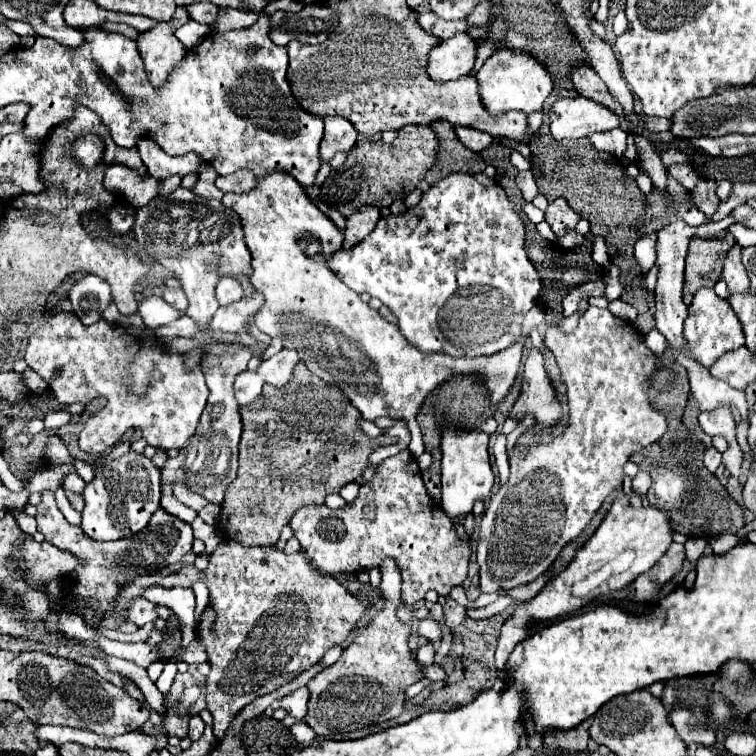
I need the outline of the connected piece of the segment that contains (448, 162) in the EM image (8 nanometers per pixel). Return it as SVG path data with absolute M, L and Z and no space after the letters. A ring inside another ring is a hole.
M434 121L434 123L430 123L430 129L438 137L436 161L434 161L434 165L430 167L430 171L424 177L430 185L434 185L436 181L440 181L446 175L456 173L456 171L464 171L464 173L470 173L470 175L474 175L478 171L484 171L484 167L486 167L484 159L478 153L470 151L468 147L464 147L460 143L460 139L454 133L452 123Z

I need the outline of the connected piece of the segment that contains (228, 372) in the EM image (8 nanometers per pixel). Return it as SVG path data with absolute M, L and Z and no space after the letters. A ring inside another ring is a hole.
M214 339L214 343L204 349L204 371L206 371L206 383L210 389L204 415L200 419L196 435L192 435L192 439L188 439L188 443L178 451L178 455L174 459L168 459L166 467L162 469L162 505L164 505L162 509L186 523L192 523L198 513L174 497L172 490L174 483L184 483L192 487L192 491L206 497L208 503L222 505L228 483L236 479L242 417L238 413L238 403L234 399L232 385L234 385L236 375L246 371L250 357L252 353L248 351L248 347L242 345L240 351L228 353L224 349L224 343L218 339Z

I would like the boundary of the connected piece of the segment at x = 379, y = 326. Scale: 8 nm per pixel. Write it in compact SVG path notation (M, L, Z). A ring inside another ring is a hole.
M272 171L264 177L256 177L256 187L248 193L226 193L222 197L222 203L234 209L242 219L244 239L252 253L252 285L256 291L260 291L266 297L266 303L262 311L256 313L254 323L256 327L270 335L280 337L284 341L286 349L296 349L308 353L306 367L318 375L322 381L330 385L338 385L344 395L352 401L352 405L362 413L362 417L374 421L378 417L394 417L394 419L406 419L411 439L408 449L416 458L424 451L422 432L415 423L416 416L424 399L444 383L448 383L456 375L474 377L482 387L490 393L490 405L492 409L498 409L498 405L506 399L506 395L512 391L512 385L516 381L520 361L522 361L522 349L524 341L520 339L512 347L484 357L450 357L444 353L424 353L418 351L408 339L402 335L398 325L392 325L386 321L376 309L372 309L368 303L360 299L358 293L344 287L336 275L326 265L326 259L332 251L338 251L342 247L344 235L334 227L334 223L310 201L306 189L296 183L296 179L286 171Z

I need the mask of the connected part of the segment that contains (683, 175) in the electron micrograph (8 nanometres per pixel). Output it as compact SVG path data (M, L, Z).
M682 163L682 165L670 165L668 171L670 171L670 175L672 175L674 179L680 181L680 185L682 185L684 189L694 189L696 183L700 181L700 173L698 173L694 167L684 165L684 163Z

